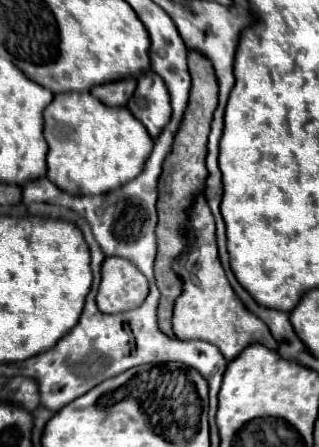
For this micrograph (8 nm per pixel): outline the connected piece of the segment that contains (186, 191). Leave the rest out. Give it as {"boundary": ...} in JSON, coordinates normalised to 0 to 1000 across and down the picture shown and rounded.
{"boundary":[[[589,107],[589,148],[596,148],[596,170],[602,170],[602,197],[596,197],[596,224],[577,251],[577,264],[564,273],[564,286],[545,304],[545,322],[533,345],[514,353],[508,367],[508,389],[495,398],[495,501],[489,501],[489,532],[495,532],[495,568],[489,568],[489,595],[483,595],[483,617],[502,644],[502,685],[495,685],[495,720],[502,738],[514,747],[545,747],[539,743],[539,685],[545,671],[571,658],[571,626],[564,617],[545,613],[539,586],[571,568],[583,555],[583,537],[571,523],[571,510],[583,510],[583,461],[596,461],[608,430],[621,434],[639,425],[639,398],[652,394],[646,380],[646,322],[652,322],[652,295],[658,295],[658,273],[665,255],[683,233],[683,174],[665,152],[665,139],[627,121],[621,112]]]}

